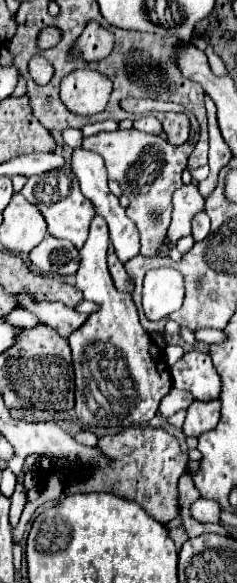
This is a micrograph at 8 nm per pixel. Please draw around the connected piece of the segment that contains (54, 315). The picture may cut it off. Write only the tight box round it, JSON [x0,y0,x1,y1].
[16,294,86,338]

